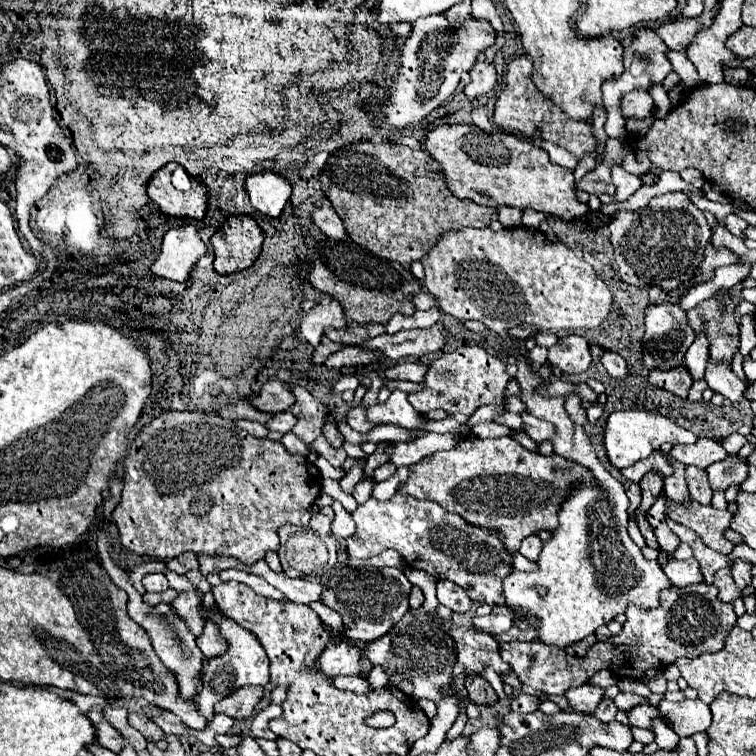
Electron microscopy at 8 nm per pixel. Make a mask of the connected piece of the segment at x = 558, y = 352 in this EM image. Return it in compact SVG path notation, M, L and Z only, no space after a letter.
M570 334L560 338L552 348L548 348L548 362L558 366L564 374L582 374L592 362L590 346L584 336Z

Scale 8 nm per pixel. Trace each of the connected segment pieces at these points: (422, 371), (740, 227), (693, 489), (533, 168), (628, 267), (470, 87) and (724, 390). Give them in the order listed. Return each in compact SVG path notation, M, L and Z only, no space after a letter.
M400 362L392 364L384 370L384 378L388 380L410 380L410 382L422 382L426 378L426 366L418 362Z
M730 214L730 216L726 218L726 228L728 228L732 234L736 234L736 236L746 238L746 236L744 236L744 230L748 228L748 222L742 220L738 214Z
M686 466L686 482L688 482L688 490L690 490L692 500L696 500L702 506L712 504L712 488L710 488L708 476L702 468Z
M444 124L428 132L424 146L440 162L446 184L458 198L470 198L484 206L532 208L568 224L588 224L588 204L576 198L572 170L554 164L546 150L516 134L494 130L486 132L468 124Z
M684 192L656 196L638 212L616 212L608 228L620 278L634 286L658 286L664 290L674 290L696 278L704 246L712 234L704 212Z
M482 58L472 66L470 76L472 76L470 84L466 84L466 88L464 88L464 94L468 98L480 98L496 86L496 68L494 68L494 64L490 64Z
M710 362L706 366L706 382L714 392L722 394L724 398L728 398L732 402L740 402L744 398L746 384L742 380L738 380L728 366L716 366Z

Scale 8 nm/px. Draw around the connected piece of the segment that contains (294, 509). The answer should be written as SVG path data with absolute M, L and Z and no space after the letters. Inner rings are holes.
M162 412L158 418L154 418L150 424L146 424L140 434L136 436L130 454L124 458L124 490L120 496L120 504L114 508L112 518L120 530L120 542L124 548L128 548L130 552L136 552L140 556L152 556L158 560L168 560L168 558L176 558L182 552L194 552L194 554L206 554L206 556L232 556L244 564L254 564L256 560L262 560L266 556L266 552L270 550L278 550L280 548L280 538L278 538L278 528L286 526L286 524L296 524L302 528L308 528L310 524L310 512L308 508L314 504L314 500L320 494L320 472L318 468L306 458L306 456L294 456L288 454L286 448L280 442L274 442L270 438L254 438L250 434L246 434L240 428L234 428L232 422L210 414L210 412Z

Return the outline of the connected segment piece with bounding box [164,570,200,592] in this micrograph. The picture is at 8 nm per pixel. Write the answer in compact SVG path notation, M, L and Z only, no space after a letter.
M166 570L164 574L166 574L166 578L168 578L168 582L170 582L172 588L176 588L176 590L180 590L180 592L184 592L184 590L196 590L196 592L200 592L186 576L178 576L178 574L174 574L174 572L170 570Z

